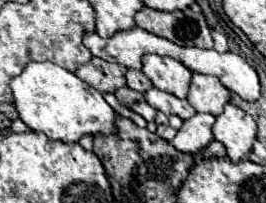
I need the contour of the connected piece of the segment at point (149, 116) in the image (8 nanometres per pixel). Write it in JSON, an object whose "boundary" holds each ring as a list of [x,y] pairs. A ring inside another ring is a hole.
{"boundary":[[[138,102],[138,104],[132,106],[132,110],[138,112],[138,114],[140,114],[144,120],[148,120],[148,122],[152,122],[154,116],[156,116],[156,110],[154,110],[148,102]]]}

